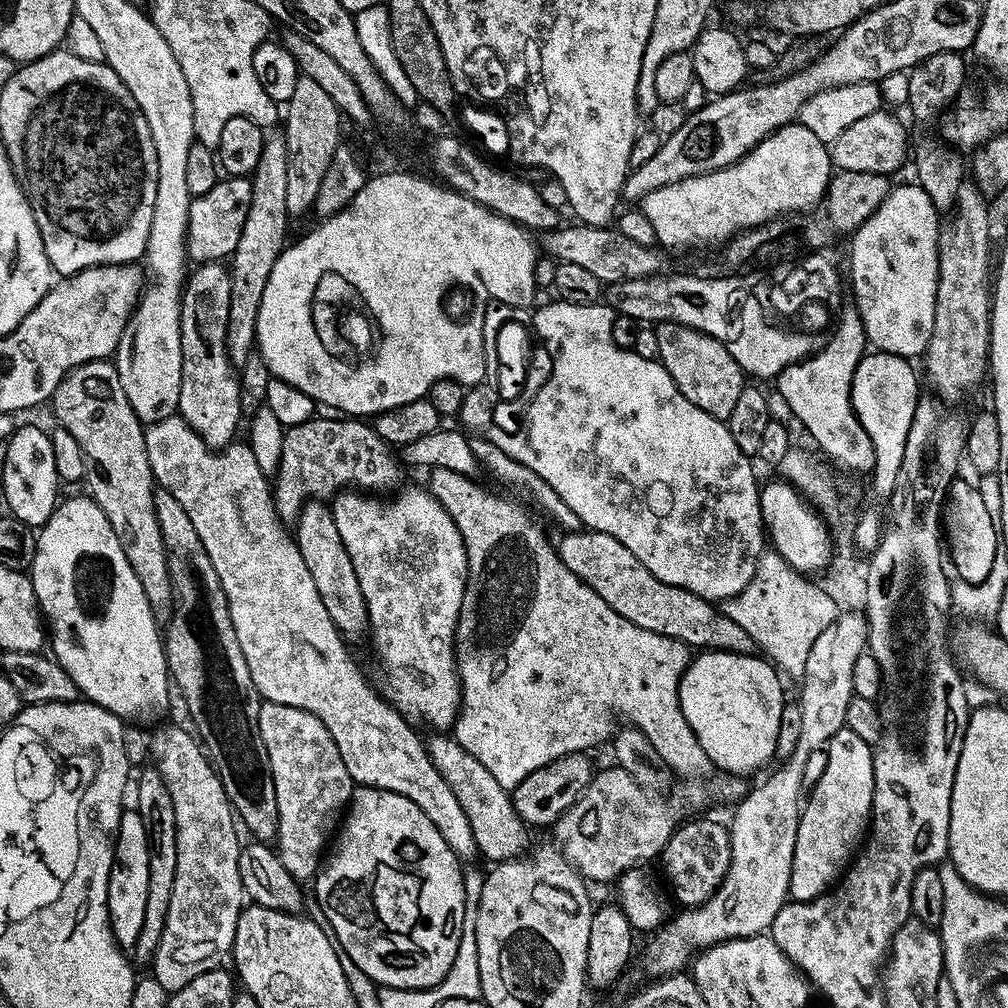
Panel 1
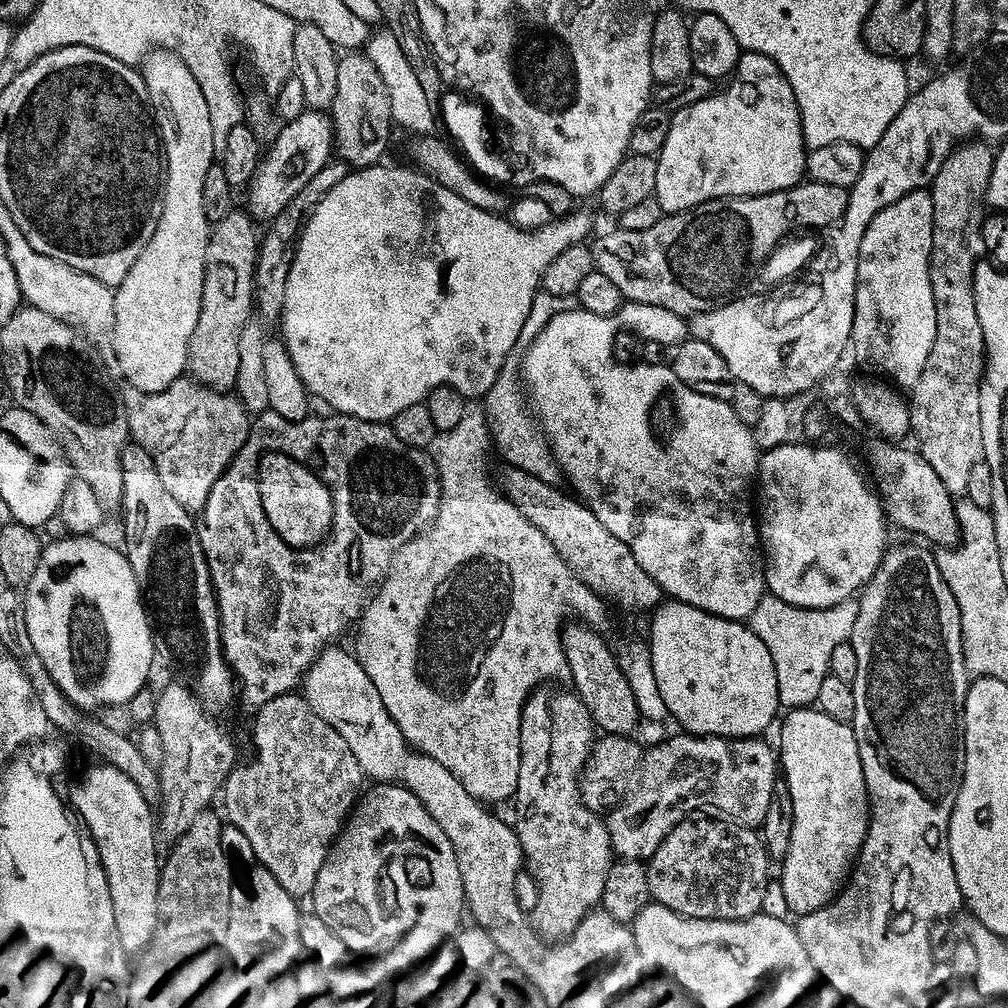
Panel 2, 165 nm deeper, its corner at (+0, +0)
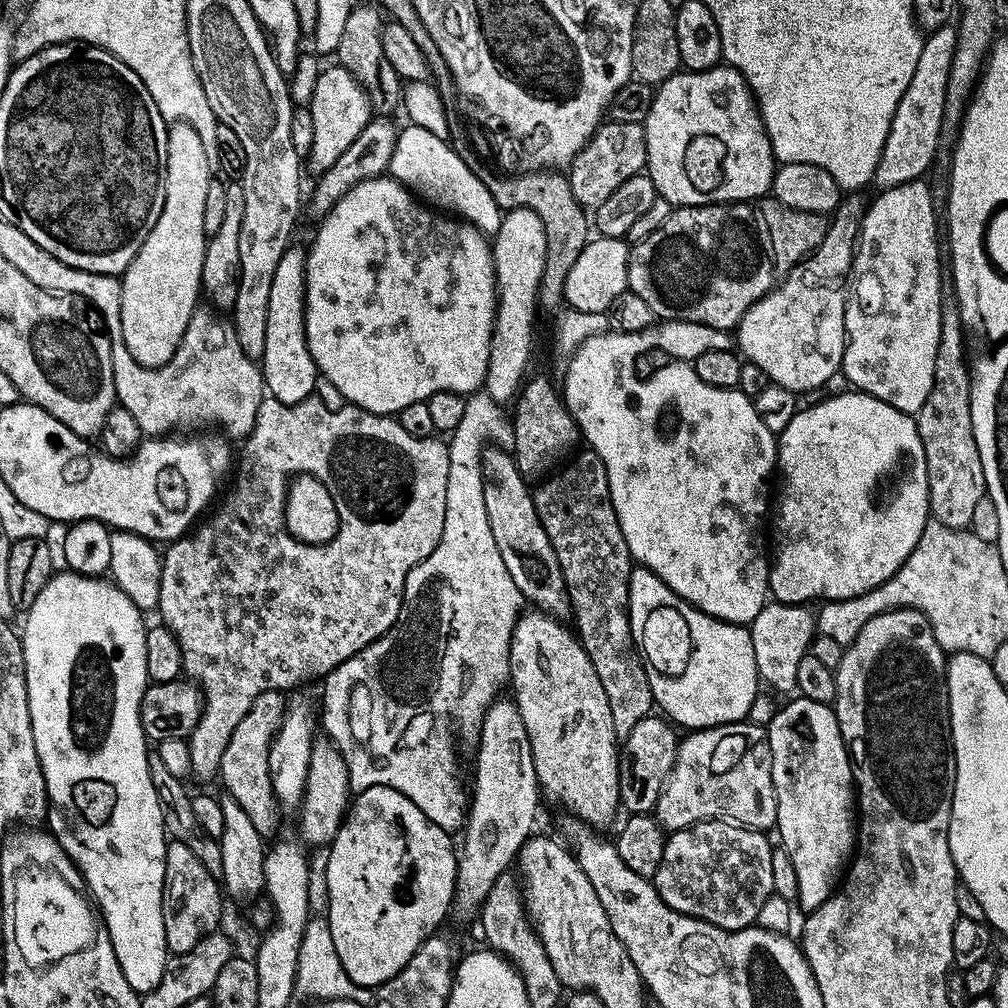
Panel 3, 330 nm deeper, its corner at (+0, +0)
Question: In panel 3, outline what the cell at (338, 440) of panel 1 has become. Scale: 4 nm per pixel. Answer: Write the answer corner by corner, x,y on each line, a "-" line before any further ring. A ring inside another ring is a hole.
265,395
262,406
258,406
258,418
256,419
256,425
254,430
246,437
243,441
244,449
238,452
238,463
234,468
234,475
231,477
232,489
224,496
224,501
220,505
215,505
216,513
205,515
203,519
199,521
198,526
193,527
191,531
180,537
178,540
171,541
167,545
166,550
163,549
161,559
161,592
160,592
160,604
158,607
158,615
160,614
163,627
169,628
174,634
174,638
178,638
178,646
182,650
182,672
189,681
195,682
200,692
203,695
203,708
201,710
201,716
197,720
197,725
194,726
191,736
187,738
187,743
190,752
190,766
192,767
191,775
197,777
200,780
216,780
220,774
220,763
222,762
223,751
226,750
227,743
230,742
231,735
234,734
235,727
242,722
242,718
246,717
247,712
254,706
255,699
260,694
264,694
267,691
278,691
283,693
286,688
292,688
295,684
300,684
303,680
312,680
315,676
319,678
327,677
329,674
335,673
336,667
342,662
346,662
351,656
359,656
360,651
366,646
373,644
378,638
385,636
388,631
394,626
394,622
398,618
398,614
402,610
402,602
404,601
404,587
406,586
406,578
410,574
410,570
414,570
414,566
418,566
426,558
430,558
430,554
438,546
438,542
442,538
442,526
446,522
446,478
450,474
450,458
448,457
448,446
443,439
433,438
427,436
426,438
414,438
414,434
406,434
406,430
402,430
399,419
393,418
392,416
380,416
376,412
367,412
364,408
358,408
355,406
345,406
340,410
328,410
326,406
322,404
317,398
309,398
298,402
297,404
287,404
286,402
278,402
273,396
-
302,475
312,475
318,480
318,482
324,484
326,491
330,494
331,501
334,502
335,509
340,515
340,525
337,528
337,533
334,534
329,541
325,544
320,544
317,547
312,545
306,546
305,544
296,544
296,539
289,536
289,533
284,527
284,516
281,513
285,513
286,502
288,496
289,485
296,477

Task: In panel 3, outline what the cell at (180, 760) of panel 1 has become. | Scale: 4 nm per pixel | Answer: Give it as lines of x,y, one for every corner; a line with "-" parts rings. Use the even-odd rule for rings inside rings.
171,841
166,850
166,866
164,867
164,897
162,898
162,914
166,926
166,942
169,953
175,954
190,950
203,938
217,931
220,911
224,904
220,901
222,888
218,880
202,866
197,855
184,846
182,842

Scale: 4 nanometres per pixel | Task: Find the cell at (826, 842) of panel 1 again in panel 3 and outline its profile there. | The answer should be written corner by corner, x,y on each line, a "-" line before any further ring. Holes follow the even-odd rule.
797,695
796,700
792,700
769,724
766,724
768,741
770,742
770,754
772,755
772,781
774,782
774,794
776,795
776,826
775,831
780,832
779,843
785,852
788,853
790,862
794,862
794,870
798,874
798,901
799,907
804,907
805,913
814,912
822,902
826,902
832,893
836,891
841,883
842,877
846,872
846,865
854,852
854,841
857,839
858,832
854,827
854,781
852,778
852,762
848,759
848,747
844,745
844,739
838,726
835,707
831,704
814,702
810,698

